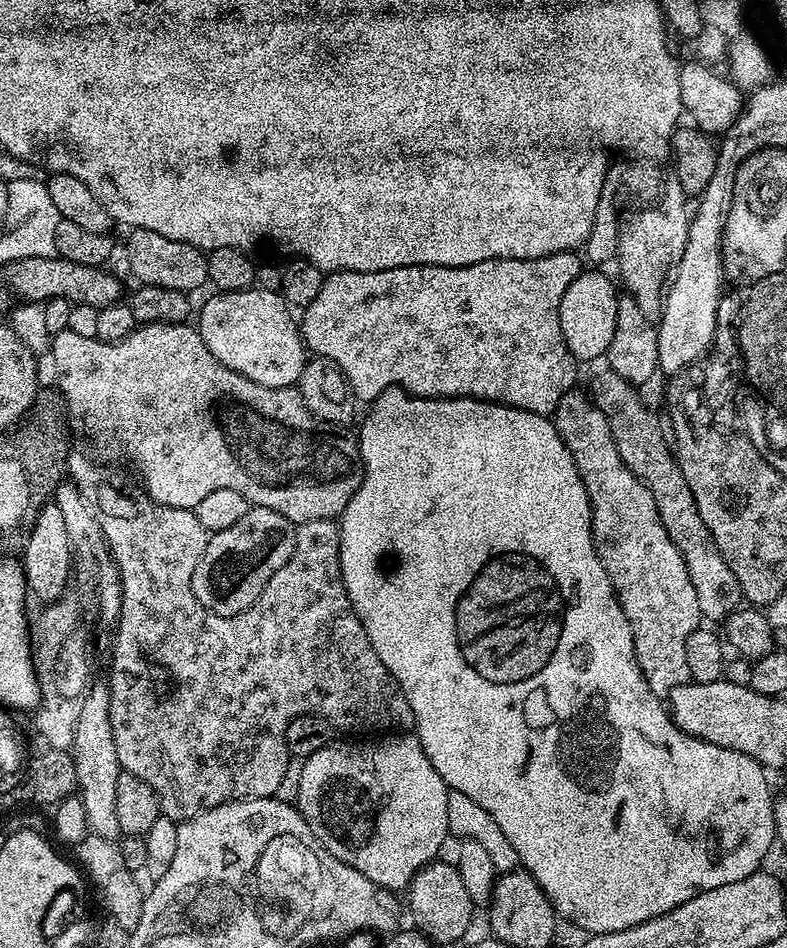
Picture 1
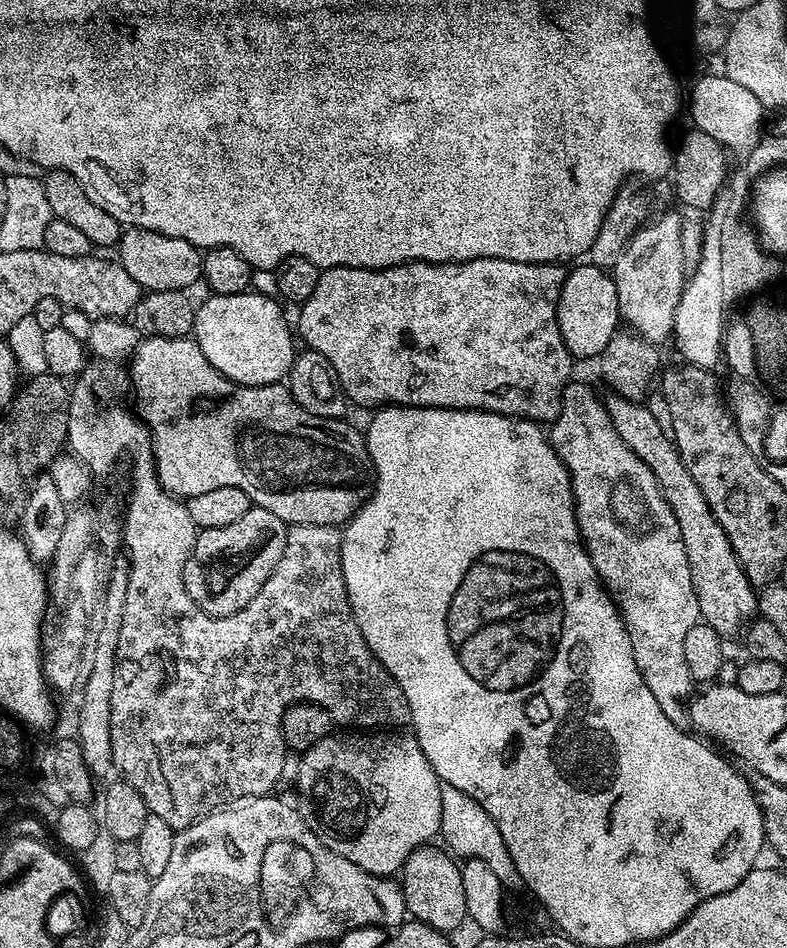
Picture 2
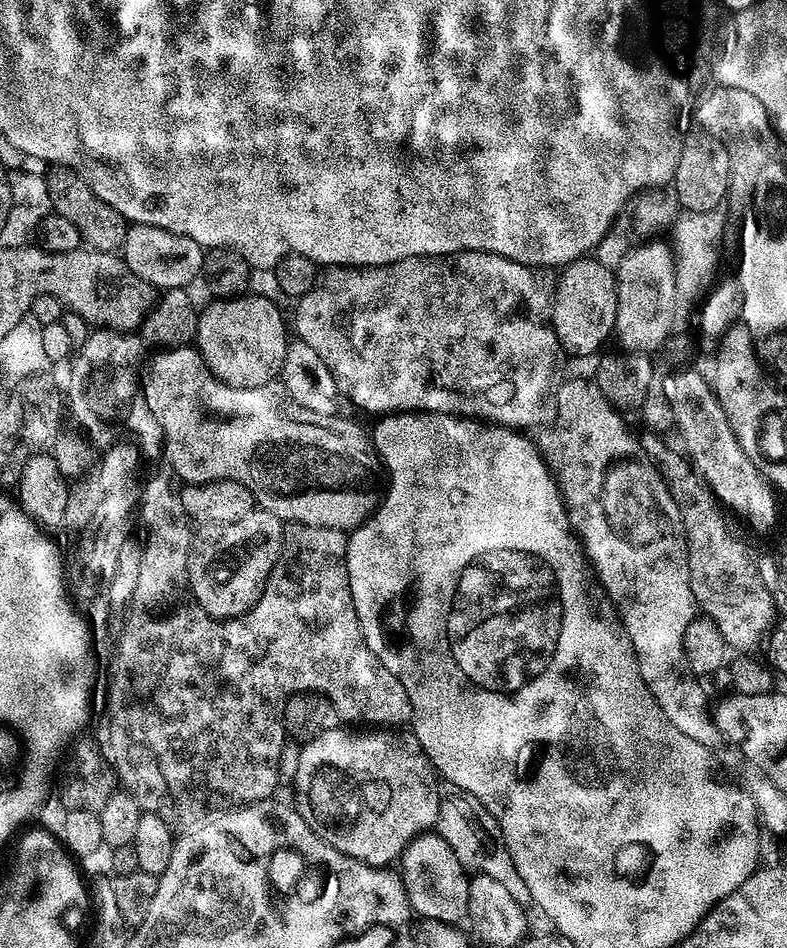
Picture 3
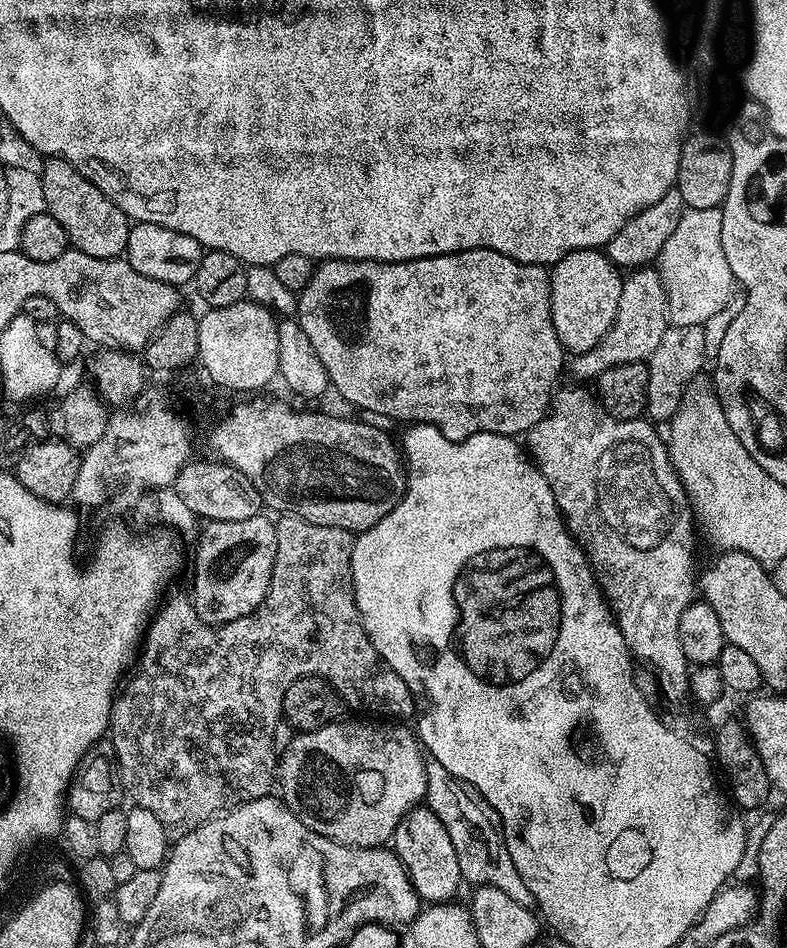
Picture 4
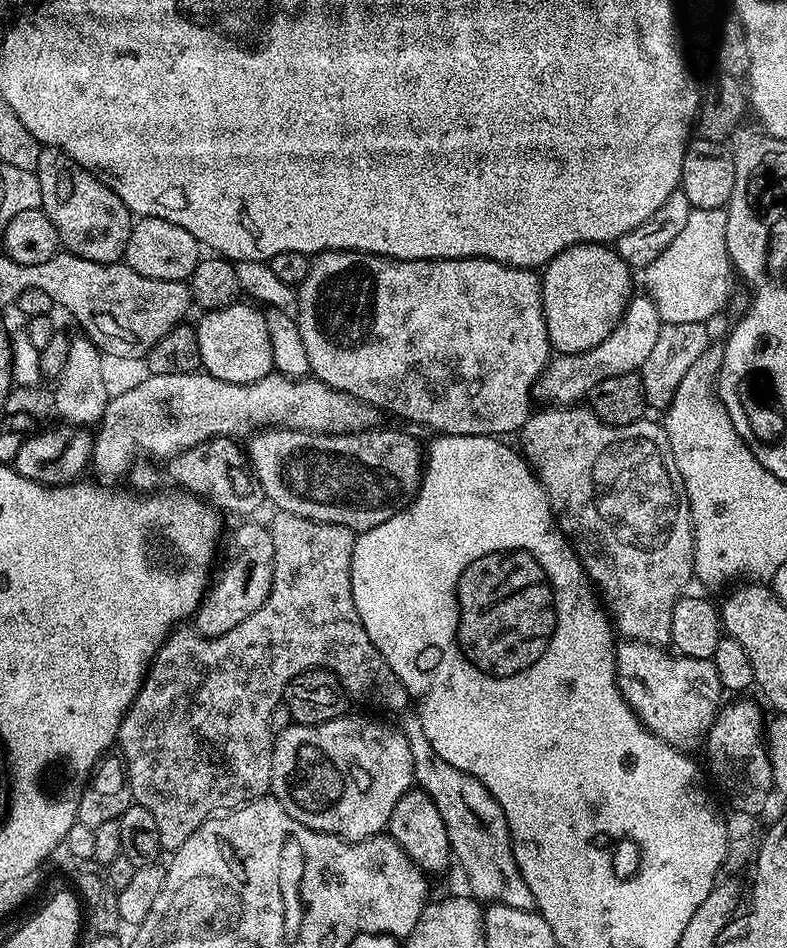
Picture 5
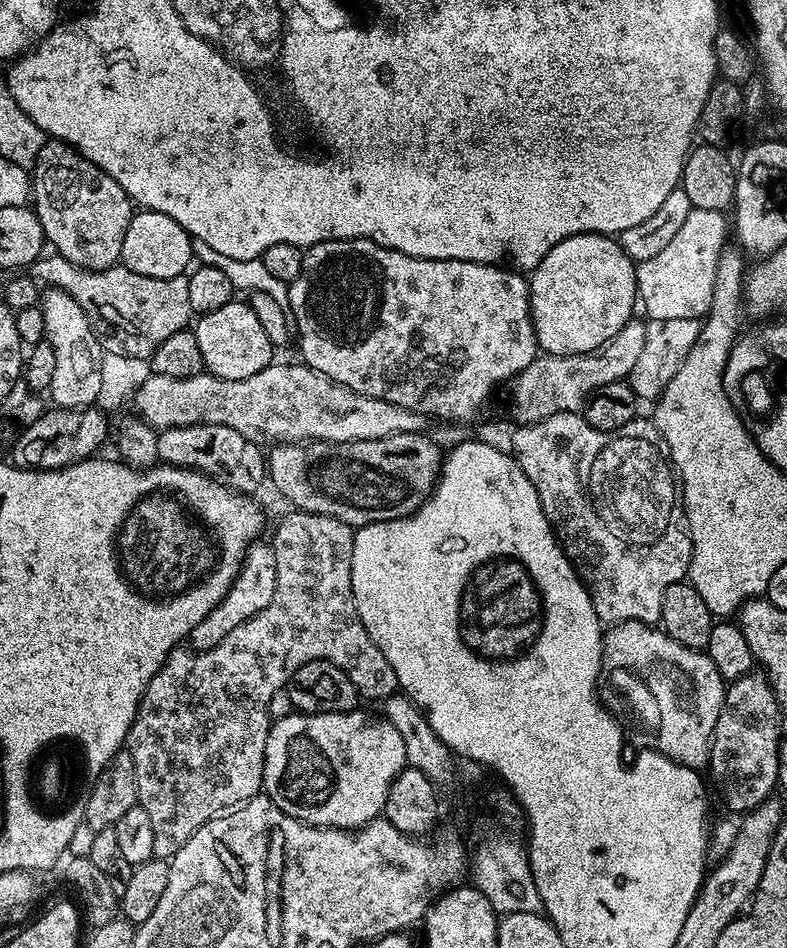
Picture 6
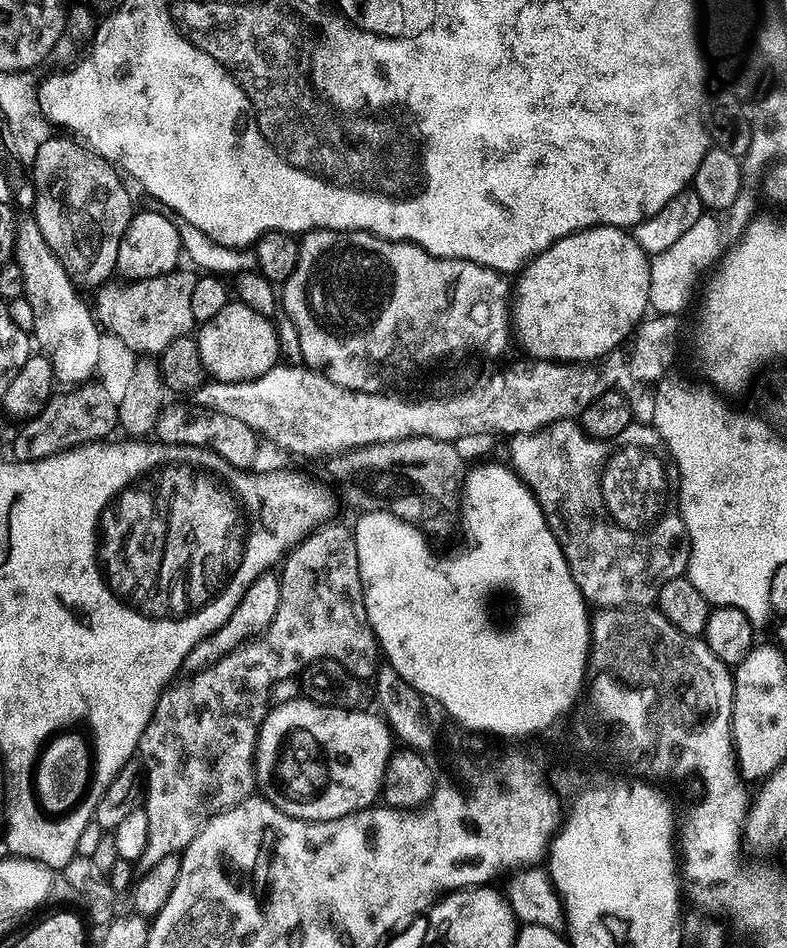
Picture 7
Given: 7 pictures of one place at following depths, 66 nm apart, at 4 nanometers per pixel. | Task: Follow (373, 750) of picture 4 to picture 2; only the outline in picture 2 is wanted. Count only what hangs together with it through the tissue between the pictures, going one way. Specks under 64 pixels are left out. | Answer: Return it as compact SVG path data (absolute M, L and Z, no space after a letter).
M368 734L365 740L335 740L329 738L320 740L311 750L299 757L300 769L296 772L296 784L300 787L300 804L298 811L308 823L308 829L319 838L334 854L354 862L362 870L366 870L371 876L392 878L403 869L404 863L412 857L417 848L423 848L429 842L435 841L440 835L440 823L442 822L442 781L430 766L426 754L422 754L422 746L418 746L415 735L400 736L404 734L384 734L381 740L375 740L375 735Z

